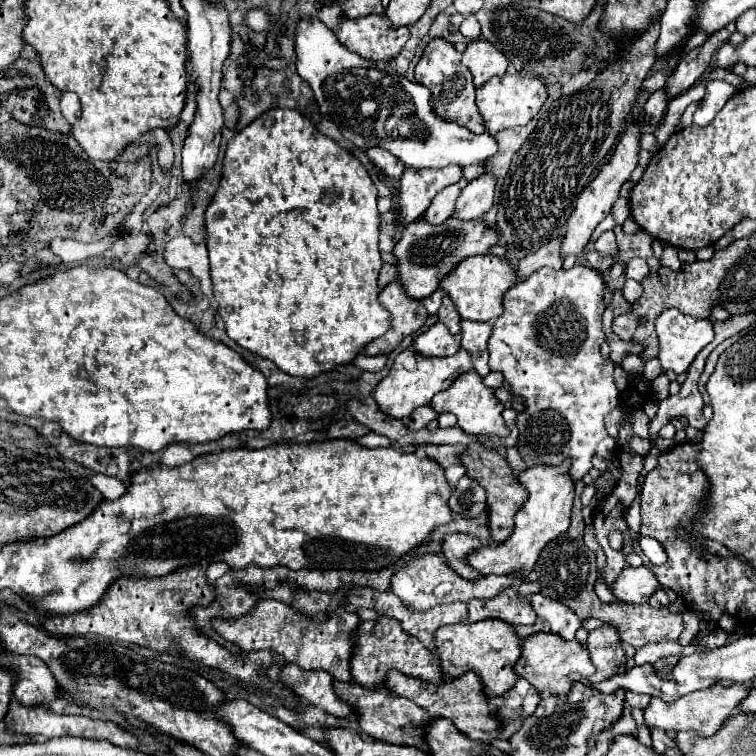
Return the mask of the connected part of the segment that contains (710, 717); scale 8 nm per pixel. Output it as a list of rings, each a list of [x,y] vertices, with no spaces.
[[[714,684],[706,690],[698,690],[698,692],[692,692],[692,694],[686,694],[674,702],[664,702],[664,700],[658,700],[658,698],[652,698],[650,704],[644,708],[644,722],[646,726],[650,728],[660,728],[668,734],[672,732],[680,732],[680,730],[690,730],[690,732],[698,732],[700,736],[710,736],[714,734],[722,722],[726,718],[730,718],[734,712],[736,712],[736,706],[742,698],[746,698],[750,686],[720,686],[720,684]]]

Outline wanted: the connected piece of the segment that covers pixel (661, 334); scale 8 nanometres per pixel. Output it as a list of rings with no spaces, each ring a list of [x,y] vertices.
[[[676,308],[664,310],[658,318],[656,318],[656,332],[658,332],[658,360],[664,372],[672,370],[676,374],[684,374],[688,370],[688,366],[692,364],[692,360],[696,358],[696,354],[714,338],[714,330],[712,330],[712,322],[710,320],[698,320],[692,316],[686,316],[682,312],[678,312]]]

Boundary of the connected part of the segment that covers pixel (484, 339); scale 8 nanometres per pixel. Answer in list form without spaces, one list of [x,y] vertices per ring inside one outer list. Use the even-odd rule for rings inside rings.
[[[462,320],[460,322],[460,336],[462,336],[462,348],[468,350],[472,354],[474,360],[474,370],[480,376],[486,376],[488,370],[488,334],[484,330],[472,330],[472,328],[492,328],[490,322],[470,322],[470,320]]]

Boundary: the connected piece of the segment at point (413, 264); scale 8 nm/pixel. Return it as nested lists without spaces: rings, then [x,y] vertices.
[[[416,220],[402,230],[400,240],[394,246],[394,256],[398,258],[398,280],[410,298],[422,300],[438,290],[438,282],[458,264],[460,260],[476,254],[486,254],[490,246],[498,242],[494,230],[484,226],[484,220],[446,220],[440,226],[430,226],[424,220]]]

